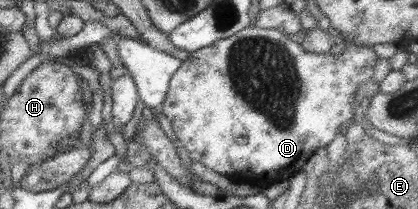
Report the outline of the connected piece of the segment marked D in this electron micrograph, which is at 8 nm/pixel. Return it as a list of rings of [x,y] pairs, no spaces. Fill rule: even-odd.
[[[259,24],[251,25],[226,37],[218,39],[208,47],[189,52],[188,57],[180,63],[180,67],[174,71],[164,95],[164,101],[160,105],[159,112],[168,118],[171,129],[176,135],[177,141],[188,152],[192,162],[202,163],[204,167],[212,169],[220,175],[226,175],[236,183],[248,183],[255,185],[260,190],[280,181],[286,181],[296,174],[304,166],[305,161],[320,147],[325,147],[332,141],[339,125],[348,122],[353,117],[351,103],[360,84],[371,84],[373,68],[378,61],[378,56],[370,46],[342,45],[341,53],[332,55],[331,52],[308,53],[299,43],[294,43],[287,36],[276,29],[266,29]]]

